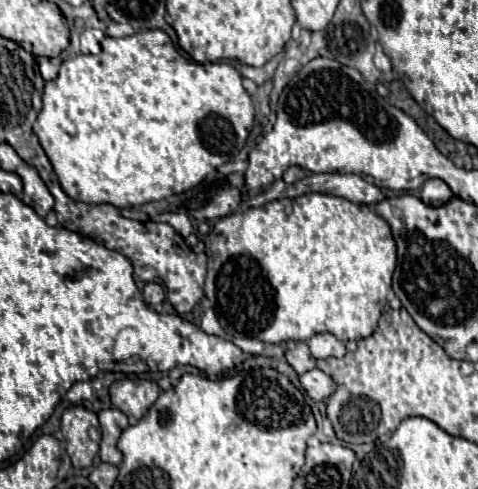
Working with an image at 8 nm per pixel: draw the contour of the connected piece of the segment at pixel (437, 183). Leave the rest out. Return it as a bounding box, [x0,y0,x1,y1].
[421,178,453,206]

